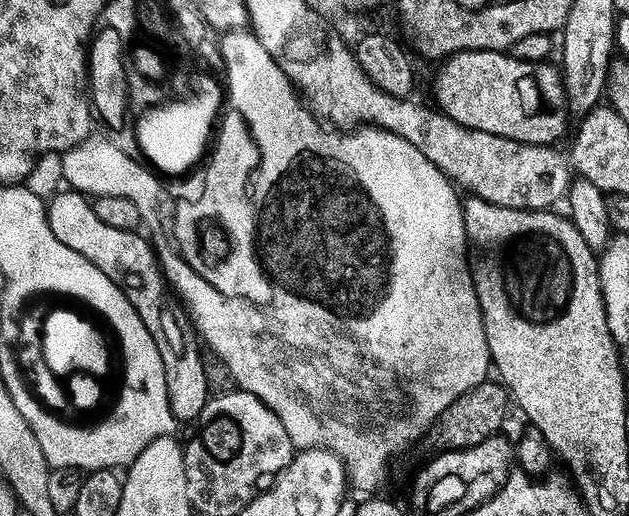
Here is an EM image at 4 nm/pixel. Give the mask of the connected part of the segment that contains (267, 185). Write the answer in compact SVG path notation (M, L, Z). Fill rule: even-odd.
M229 30L221 36L220 42L220 59L230 62L234 103L238 103L238 95L242 95L242 103L238 103L238 107L242 107L242 111L250 115L250 127L254 127L254 135L258 135L258 143L262 143L262 151L266 151L266 159L262 159L262 176L252 180L252 200L257 212L257 254L262 267L269 268L270 276L278 279L281 287L286 287L286 295L282 295L282 299L274 303L277 311L270 311L270 315L266 315L266 311L254 311L254 307L246 307L246 303L226 303L226 299L222 299L218 291L211 291L210 287L206 287L204 275L183 258L166 227L158 227L154 232L149 232L148 238L154 254L158 256L167 284L188 312L195 332L206 347L211 347L218 354L219 361L238 382L235 384L241 390L255 395L268 410L280 417L280 425L284 425L284 433L288 433L295 448L322 447L331 451L342 460L353 486L355 483L360 490L368 491L364 493L377 492L374 490L386 479L390 459L404 454L421 435L423 438L450 405L476 385L487 382L489 375L486 374L491 374L492 371L480 305L474 292L472 271L468 266L468 244L459 192L455 184L440 169L436 169L436 165L432 165L432 161L428 161L428 157L424 157L420 149L416 149L403 135L398 134L397 130L381 131L378 127L362 127L358 135L342 136L325 131L318 124L321 122L300 98L289 77L281 71L280 65L249 30ZM202 323L210 323L210 335L203 335L206 327L202 327Z

